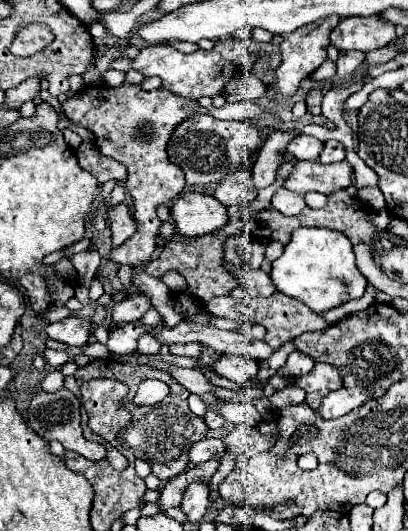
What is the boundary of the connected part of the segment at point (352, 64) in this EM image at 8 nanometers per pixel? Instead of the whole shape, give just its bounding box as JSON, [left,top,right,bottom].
[337,51,365,79]

